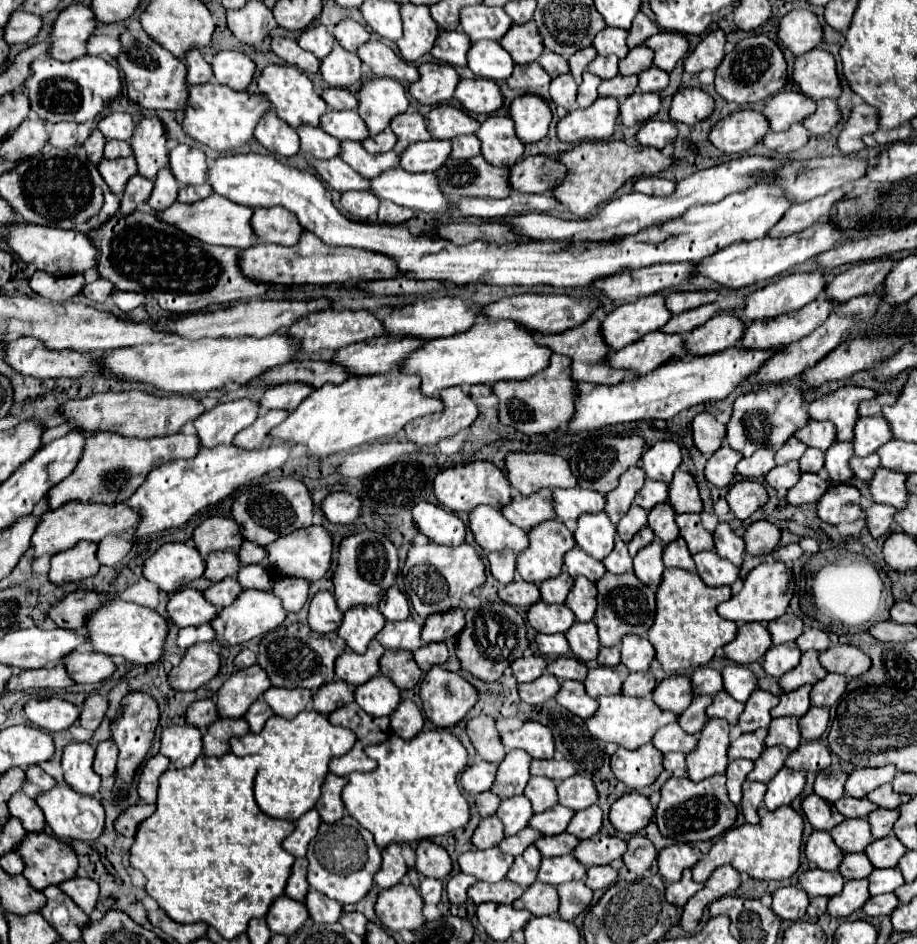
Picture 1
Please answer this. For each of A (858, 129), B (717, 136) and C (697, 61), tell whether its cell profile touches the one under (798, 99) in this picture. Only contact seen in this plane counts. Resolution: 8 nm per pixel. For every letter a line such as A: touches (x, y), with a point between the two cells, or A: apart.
A: apart
B: touches (766, 117)
C: apart

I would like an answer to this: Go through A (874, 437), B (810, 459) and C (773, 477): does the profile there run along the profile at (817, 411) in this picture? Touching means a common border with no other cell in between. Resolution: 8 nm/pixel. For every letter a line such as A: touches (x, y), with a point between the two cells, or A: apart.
A: touches (854, 428)
B: apart
C: apart

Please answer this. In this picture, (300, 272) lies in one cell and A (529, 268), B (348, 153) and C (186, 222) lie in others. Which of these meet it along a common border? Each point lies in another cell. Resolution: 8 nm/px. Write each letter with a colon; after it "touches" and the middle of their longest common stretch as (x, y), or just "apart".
A: touches (357, 247)
B: apart
C: touches (250, 247)

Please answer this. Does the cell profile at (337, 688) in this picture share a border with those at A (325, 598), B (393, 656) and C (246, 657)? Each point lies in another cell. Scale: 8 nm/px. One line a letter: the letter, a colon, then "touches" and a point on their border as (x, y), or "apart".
A: apart
B: apart
C: apart

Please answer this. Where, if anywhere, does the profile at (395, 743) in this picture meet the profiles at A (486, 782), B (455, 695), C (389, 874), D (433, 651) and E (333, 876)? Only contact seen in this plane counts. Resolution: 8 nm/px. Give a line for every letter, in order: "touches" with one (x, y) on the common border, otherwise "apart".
A: touches (459, 776)
B: touches (443, 728)
C: touches (391, 844)
D: apart
E: touches (365, 828)

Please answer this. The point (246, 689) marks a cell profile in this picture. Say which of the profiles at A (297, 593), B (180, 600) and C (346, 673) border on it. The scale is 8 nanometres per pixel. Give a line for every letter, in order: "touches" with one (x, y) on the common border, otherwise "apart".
A: apart
B: apart
C: apart

